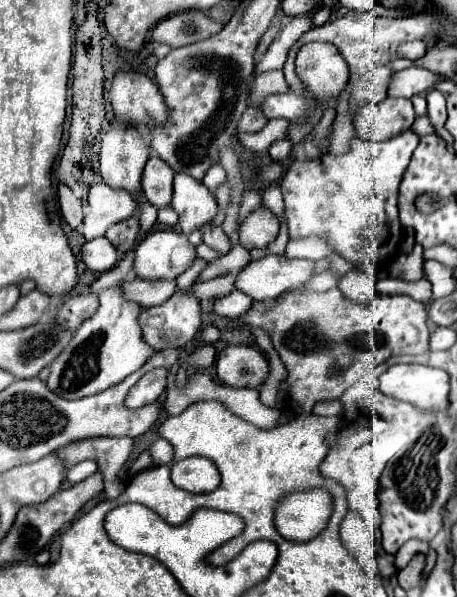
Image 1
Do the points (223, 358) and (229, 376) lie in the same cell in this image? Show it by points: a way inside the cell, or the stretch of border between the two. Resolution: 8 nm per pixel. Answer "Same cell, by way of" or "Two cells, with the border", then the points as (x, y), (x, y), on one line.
Same cell, by way of (232, 368)

